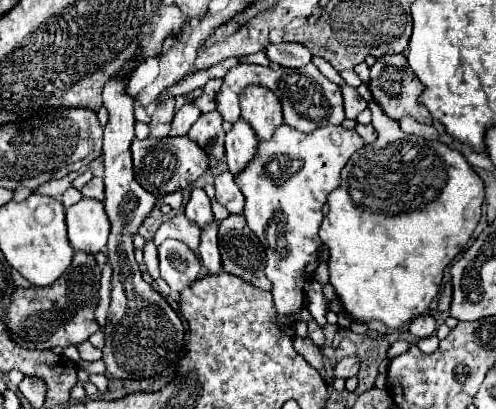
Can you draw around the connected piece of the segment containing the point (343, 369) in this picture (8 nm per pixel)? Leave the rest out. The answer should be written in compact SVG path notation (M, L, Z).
M346 357L346 359L342 359L342 361L336 363L336 367L334 367L334 377L336 377L336 379L338 379L338 377L342 377L342 379L356 377L358 365L360 365L360 363L358 363L356 357Z

